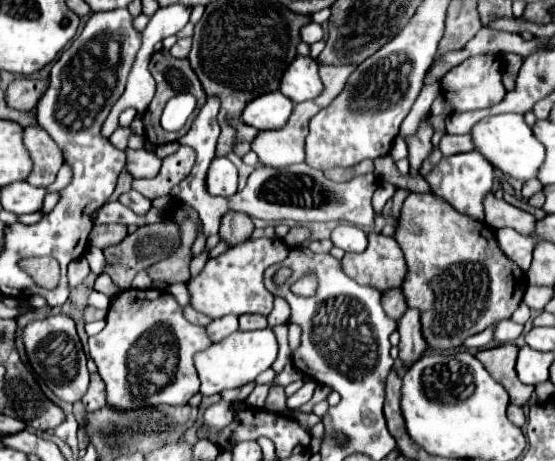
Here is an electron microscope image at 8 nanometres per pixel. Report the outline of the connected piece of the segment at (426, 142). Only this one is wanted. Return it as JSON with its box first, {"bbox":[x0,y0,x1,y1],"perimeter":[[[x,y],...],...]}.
{"bbox":[406,119,434,175],"perimeter":[[[424,119],[420,129],[418,129],[418,133],[414,137],[406,139],[406,143],[408,143],[408,161],[410,161],[410,175],[418,175],[420,167],[422,167],[422,161],[432,153],[432,149],[434,149],[432,143],[430,143],[432,133],[434,133],[432,125],[428,123],[428,119]]]}

